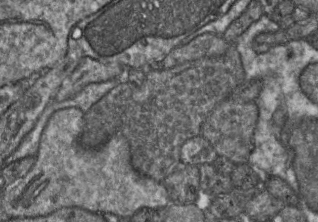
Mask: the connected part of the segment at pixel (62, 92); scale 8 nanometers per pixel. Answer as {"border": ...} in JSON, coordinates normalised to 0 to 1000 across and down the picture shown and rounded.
{"border":[[[283,257],[255,266],[239,311],[195,369],[170,450],[201,455],[270,383],[346,356],[387,356],[396,306],[368,284],[314,279]]]}

